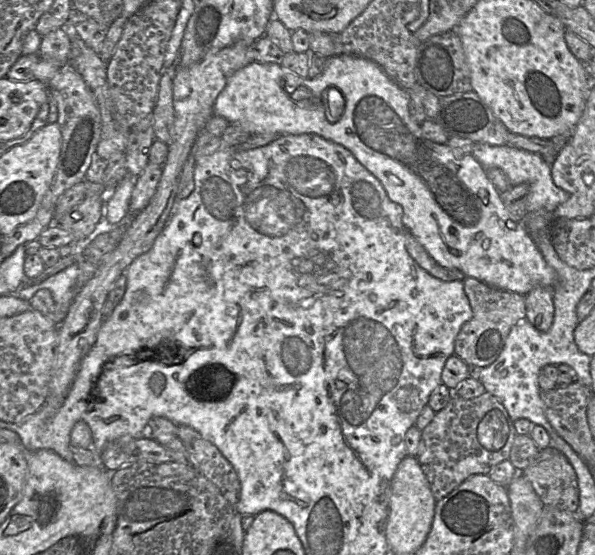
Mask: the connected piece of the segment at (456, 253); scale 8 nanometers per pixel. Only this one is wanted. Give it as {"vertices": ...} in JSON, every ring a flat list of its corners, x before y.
{"vertices":[[340,54,328,57,326,69,323,74,314,79,309,77,299,77,296,73,284,68,280,64,267,64,252,61,245,67,235,72,228,80,225,88,220,92,215,100,213,114,225,118,229,123,238,123,250,135,264,133,274,133,279,135,316,134,328,141,346,148,372,175,380,181,389,199,402,206,402,220,406,231,410,232,419,241,428,254,439,265,449,269,458,269,463,272,465,277,475,278,494,288,519,293,524,296,533,288,538,286,554,289,559,280,558,273,555,269,548,265,544,259,542,253,527,230,524,221,513,217,505,208,501,199,501,193,499,193,492,184,486,175,483,166,471,154,458,153,446,144,437,144,425,138,422,134,420,128,421,126,416,124,410,117,408,109,410,102,411,98,408,91,398,86,377,63,358,56]]}

